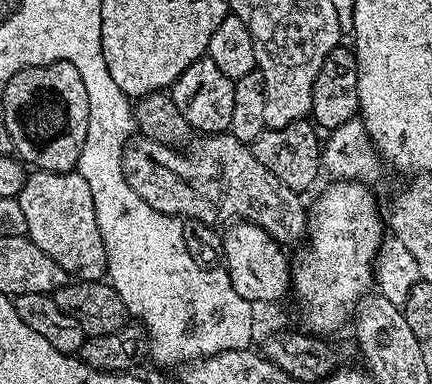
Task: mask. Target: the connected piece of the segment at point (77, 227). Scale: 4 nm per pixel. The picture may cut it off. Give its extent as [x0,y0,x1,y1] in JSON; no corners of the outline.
[17,171,107,281]

